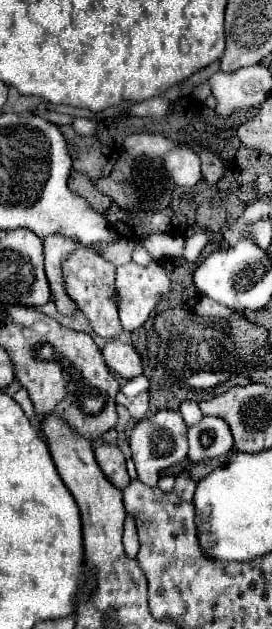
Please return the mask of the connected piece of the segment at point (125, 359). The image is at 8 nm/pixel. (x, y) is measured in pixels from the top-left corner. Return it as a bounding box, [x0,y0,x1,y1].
[103,341,143,379]

